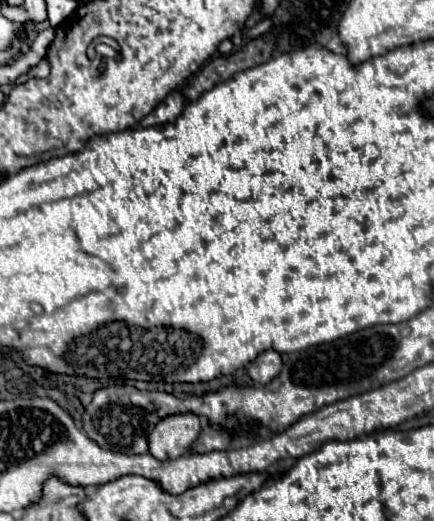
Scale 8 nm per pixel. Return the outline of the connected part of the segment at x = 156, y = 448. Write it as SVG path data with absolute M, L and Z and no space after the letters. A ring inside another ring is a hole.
M193 414L169 416L153 428L149 434L149 452L159 462L169 458L181 458L193 452L193 442L197 442L201 432L199 418Z

